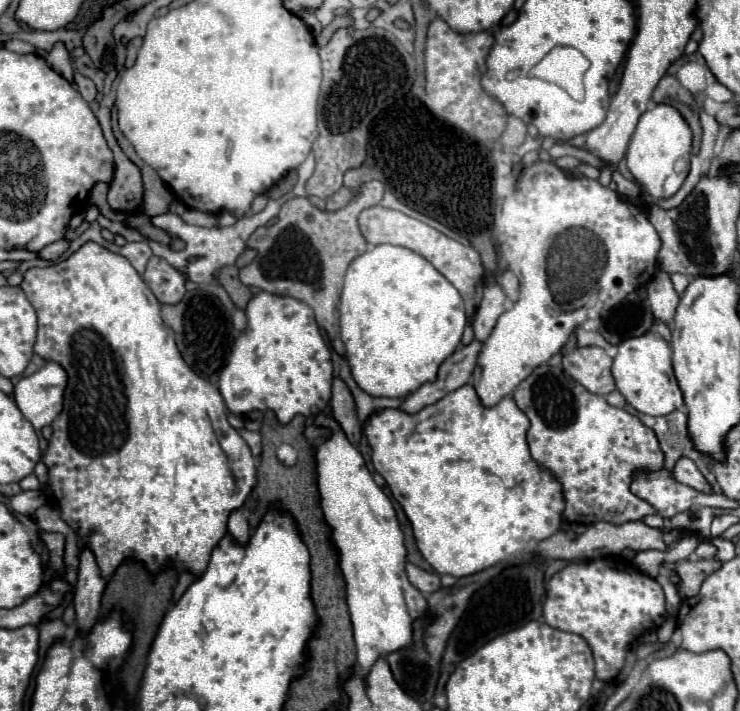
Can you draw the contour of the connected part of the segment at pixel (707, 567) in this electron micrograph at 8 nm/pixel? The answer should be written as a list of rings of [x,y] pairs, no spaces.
[[[683,560],[683,562],[675,562],[675,564],[667,564],[669,570],[679,572],[681,576],[681,584],[679,584],[679,594],[685,598],[697,596],[699,588],[703,584],[703,580],[721,568],[719,560],[699,560],[699,562],[691,562],[691,560]]]

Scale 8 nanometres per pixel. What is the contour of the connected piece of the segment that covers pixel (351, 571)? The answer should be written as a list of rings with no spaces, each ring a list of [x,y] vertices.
[[[331,408],[321,412],[315,424],[333,430],[333,436],[317,446],[317,482],[321,508],[327,524],[333,528],[333,540],[341,554],[357,664],[361,668],[361,678],[365,678],[375,660],[399,648],[411,648],[413,622],[427,614],[427,598],[407,578],[407,550],[393,504],[375,484],[361,452],[343,436],[339,424],[335,424],[331,416]]]

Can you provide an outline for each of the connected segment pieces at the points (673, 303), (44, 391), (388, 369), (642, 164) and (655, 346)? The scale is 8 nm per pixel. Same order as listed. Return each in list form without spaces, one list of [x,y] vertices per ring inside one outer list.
[[[661,270],[651,278],[651,282],[647,284],[647,298],[649,298],[653,316],[657,320],[663,320],[665,324],[673,324],[675,308],[677,308],[681,296],[675,292],[667,272]]]
[[[53,360],[45,362],[35,374],[17,382],[13,400],[35,430],[51,424],[63,408],[63,392],[67,388],[67,372]]]
[[[379,244],[369,248],[365,254],[357,256],[345,274],[345,286],[341,292],[341,302],[339,302],[339,328],[341,340],[345,344],[345,359],[349,364],[351,374],[355,378],[355,382],[371,396],[389,396],[389,398],[397,398],[397,396],[407,396],[411,392],[415,392],[419,386],[423,386],[425,382],[431,382],[437,378],[437,370],[441,366],[441,362],[451,356],[459,344],[461,344],[461,336],[463,336],[463,328],[467,322],[467,314],[463,308],[463,300],[461,294],[457,292],[457,288],[423,256],[419,256],[417,252],[403,248],[403,246],[393,246],[393,244]]]
[[[655,104],[641,114],[627,148],[627,168],[635,180],[655,198],[673,196],[685,182],[691,158],[691,128],[671,104]]]
[[[645,332],[643,336],[623,340],[613,360],[613,376],[617,382],[617,390],[635,410],[643,414],[665,416],[683,406],[683,394],[673,376],[671,348],[659,334]]]

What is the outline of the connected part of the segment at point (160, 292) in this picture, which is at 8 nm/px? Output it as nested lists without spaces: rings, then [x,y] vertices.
[[[153,256],[149,260],[143,280],[161,304],[177,304],[185,294],[187,276],[159,256]]]

